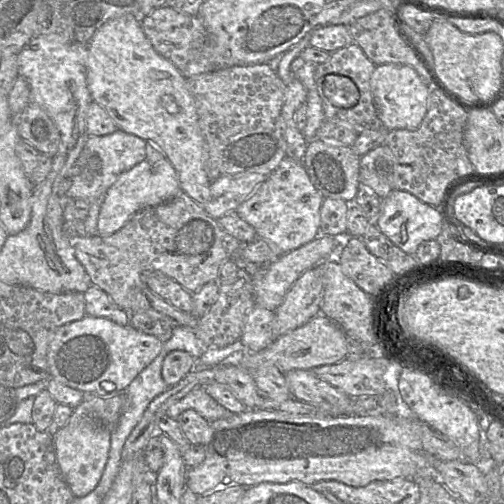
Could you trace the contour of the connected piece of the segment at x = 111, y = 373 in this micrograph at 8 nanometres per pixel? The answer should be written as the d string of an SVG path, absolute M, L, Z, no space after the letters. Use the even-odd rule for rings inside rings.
M86 315L81 320L59 327L53 334L47 352L50 377L65 386L82 392L95 394L100 397L117 397L159 355L163 344L155 336L137 331L131 325L122 326L106 318ZM103 381L114 383L115 391L107 392L102 389L100 384Z

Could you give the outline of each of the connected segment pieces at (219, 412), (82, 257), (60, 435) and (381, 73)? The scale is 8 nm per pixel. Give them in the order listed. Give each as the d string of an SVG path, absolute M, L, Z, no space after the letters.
M197 387L190 391L181 400L171 405L165 414L172 419L176 419L186 410L193 410L210 422L231 414L230 411L214 400L203 387Z
M180 192L170 200L145 208L133 215L127 223L110 236L75 236L70 241L77 260L82 264L93 286L106 292L113 302L130 313L132 290L145 286L145 274L158 271L178 282L184 289L194 293L211 281L218 281L221 264L238 254L243 244L228 234L210 217L203 205L198 204L187 194Z
M84 401L73 409L68 422L53 436L57 463L63 479L75 497L84 497L98 485L107 463L111 431L84 408Z
M398 63L376 65L370 86L378 116L387 130L414 131L419 128L427 112L430 88L411 66Z

